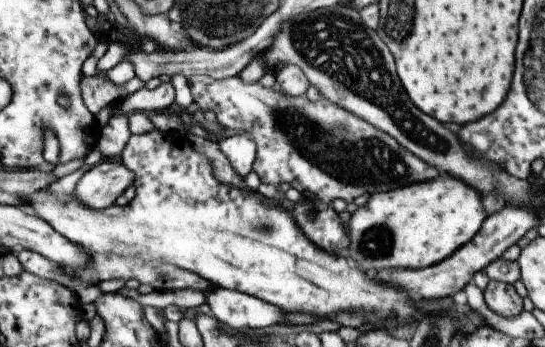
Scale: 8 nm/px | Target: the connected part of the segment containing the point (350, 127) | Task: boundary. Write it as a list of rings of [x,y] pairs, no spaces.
[[[195,74],[188,79],[193,90],[193,104],[203,112],[212,111],[223,128],[241,129],[253,136],[258,153],[253,170],[265,184],[281,186],[290,183],[301,196],[330,204],[343,199],[347,204],[365,194],[397,190],[415,183],[433,180],[439,171],[403,148],[393,137],[360,119],[357,115],[327,103],[327,99],[307,101],[306,95],[293,97],[276,86],[263,87],[261,83],[244,83],[238,76],[215,80],[207,75]]]

